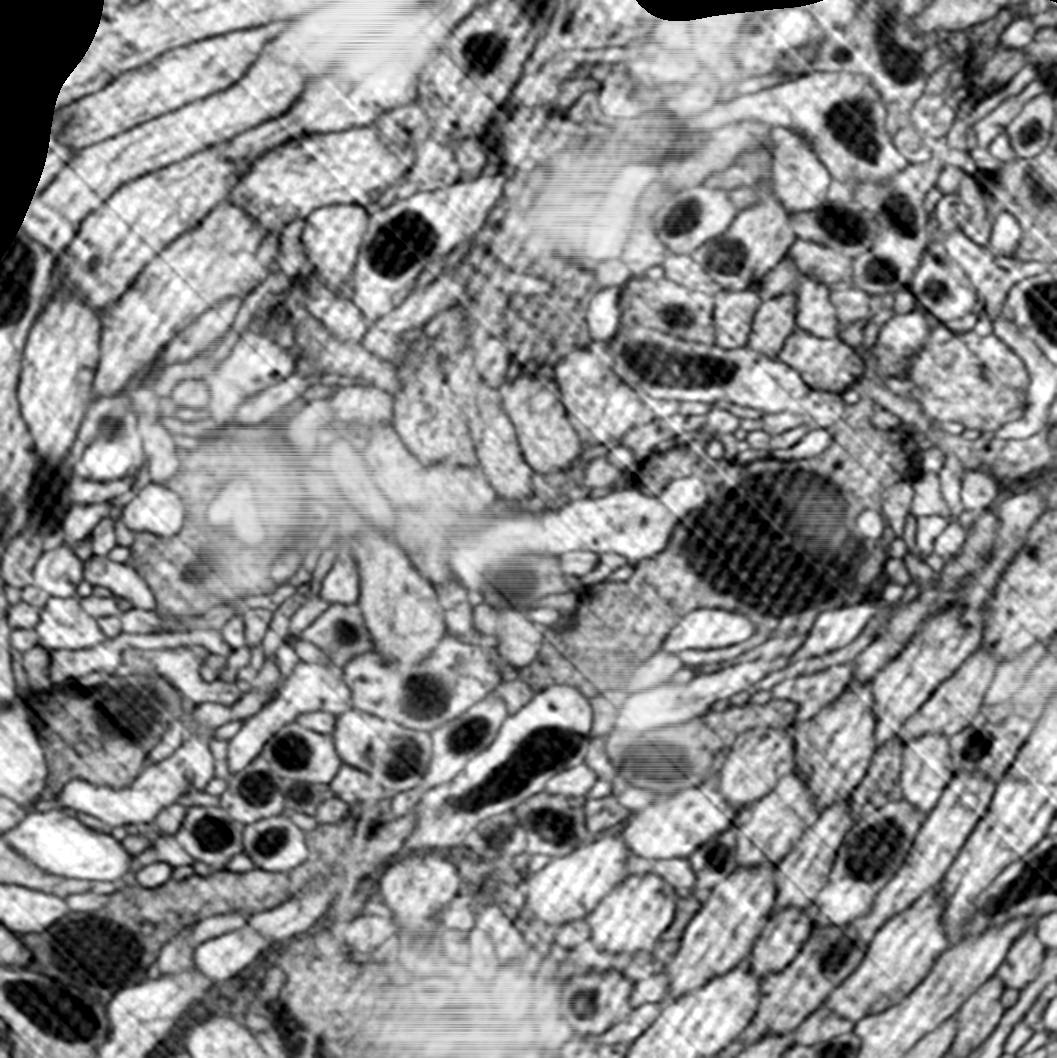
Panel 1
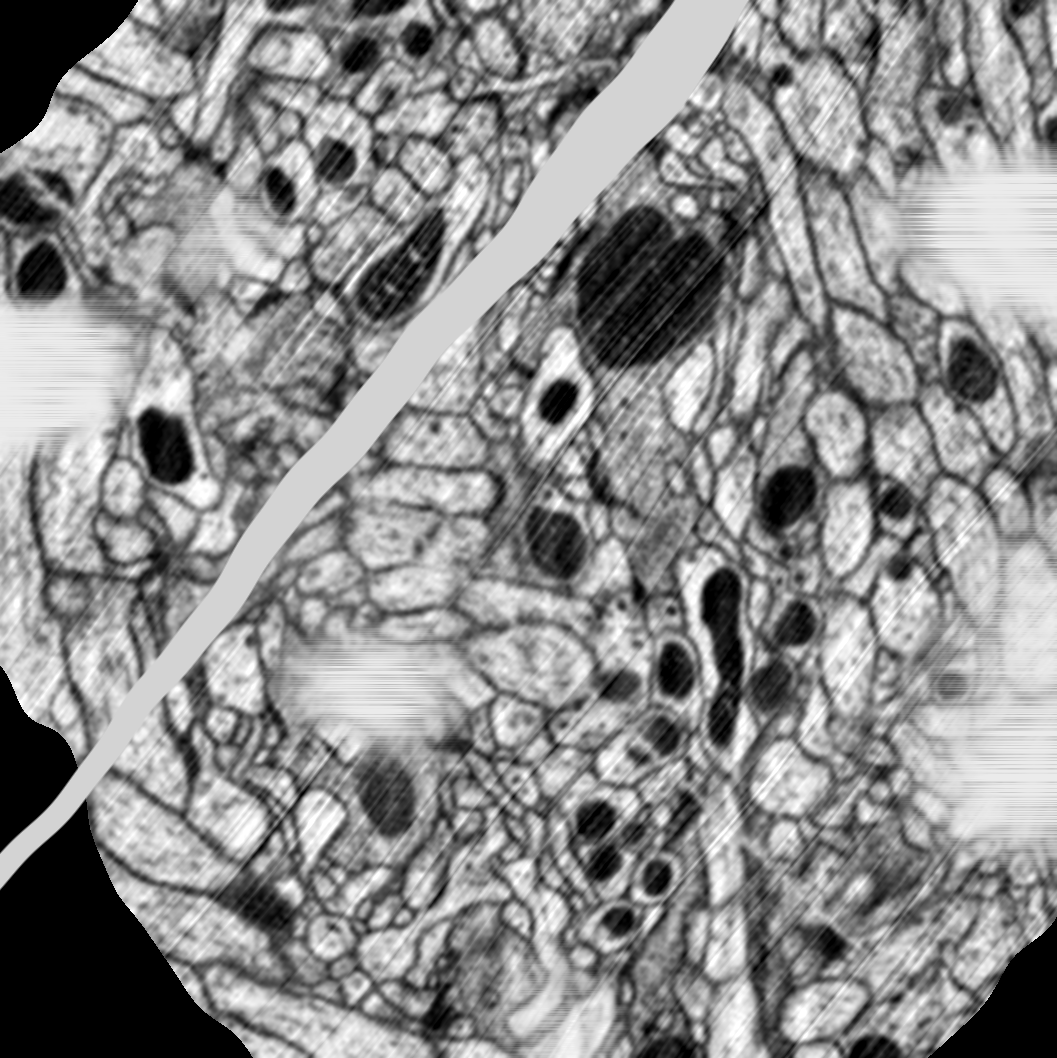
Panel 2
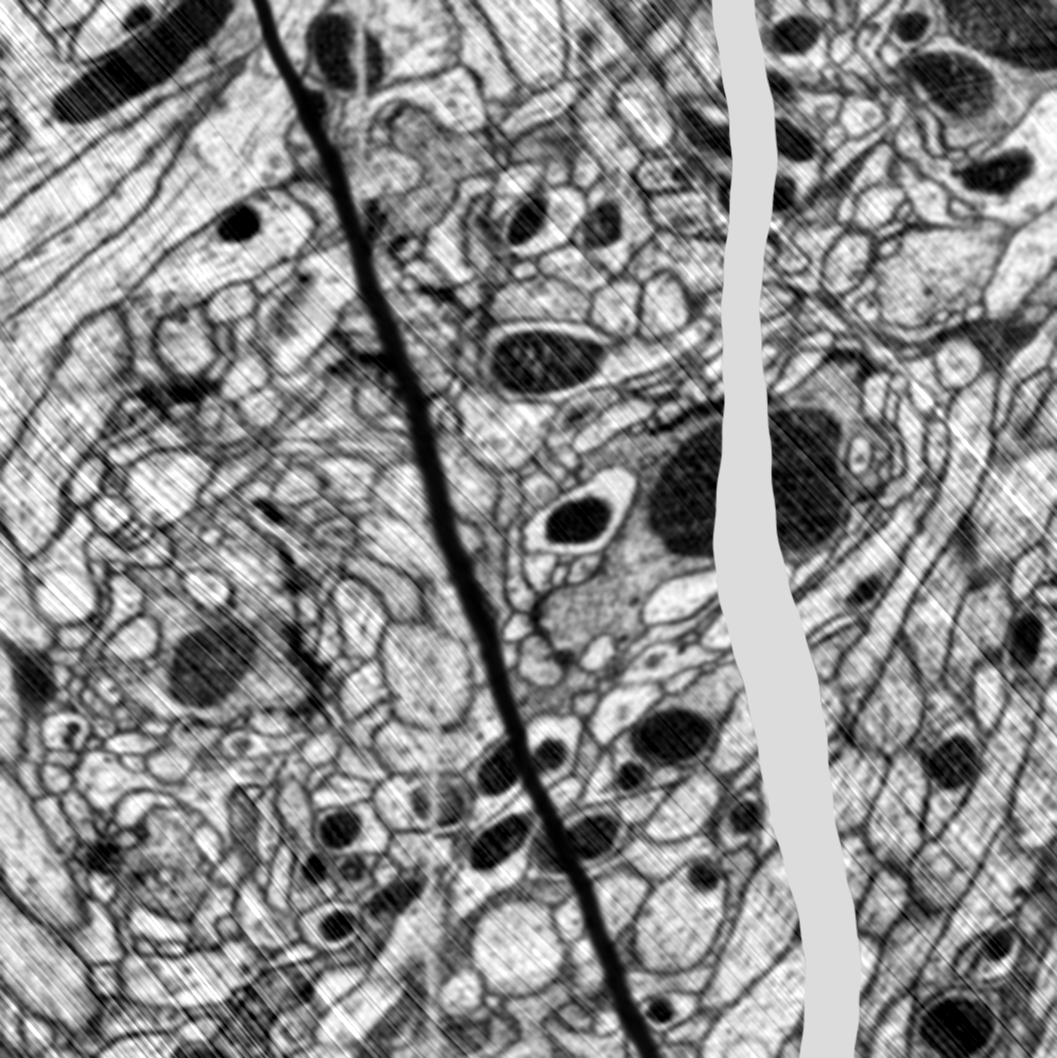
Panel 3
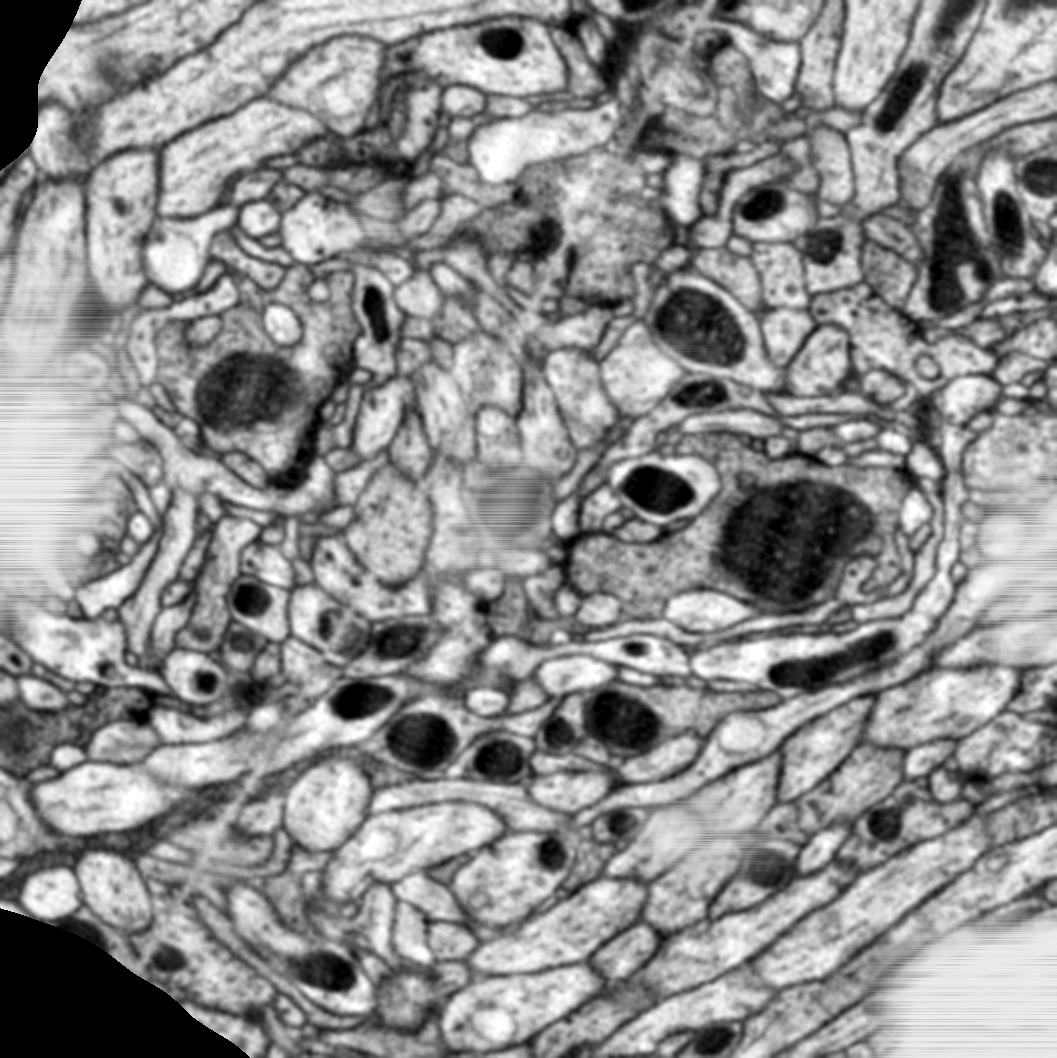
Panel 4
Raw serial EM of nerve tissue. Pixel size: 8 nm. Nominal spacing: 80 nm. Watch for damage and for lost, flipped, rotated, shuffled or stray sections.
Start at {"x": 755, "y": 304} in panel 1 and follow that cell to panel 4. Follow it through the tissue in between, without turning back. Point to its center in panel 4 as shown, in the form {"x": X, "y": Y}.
{"x": 786, "y": 331}

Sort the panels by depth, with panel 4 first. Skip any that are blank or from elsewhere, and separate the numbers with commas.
4, 3, 2, 1

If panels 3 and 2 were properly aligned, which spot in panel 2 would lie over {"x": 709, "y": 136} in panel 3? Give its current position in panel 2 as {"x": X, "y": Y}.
{"x": 348, "y": 19}

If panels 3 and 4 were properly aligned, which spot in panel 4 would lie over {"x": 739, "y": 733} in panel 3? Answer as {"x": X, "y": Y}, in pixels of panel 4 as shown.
{"x": 669, "y": 754}

